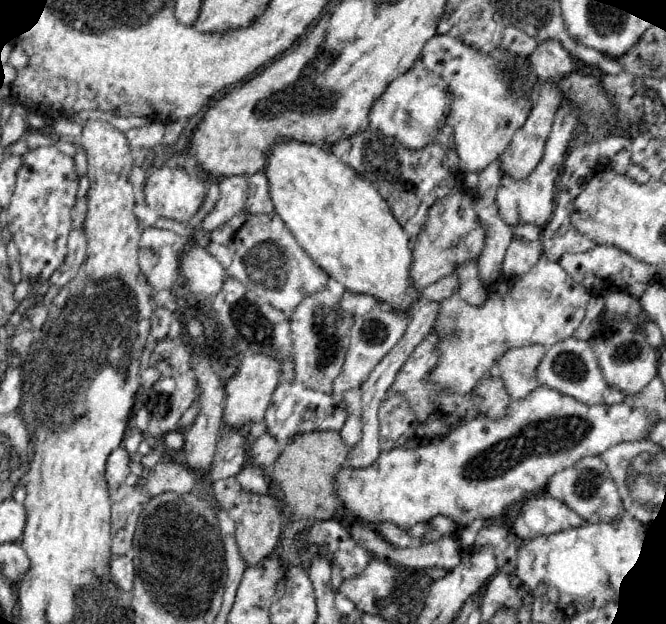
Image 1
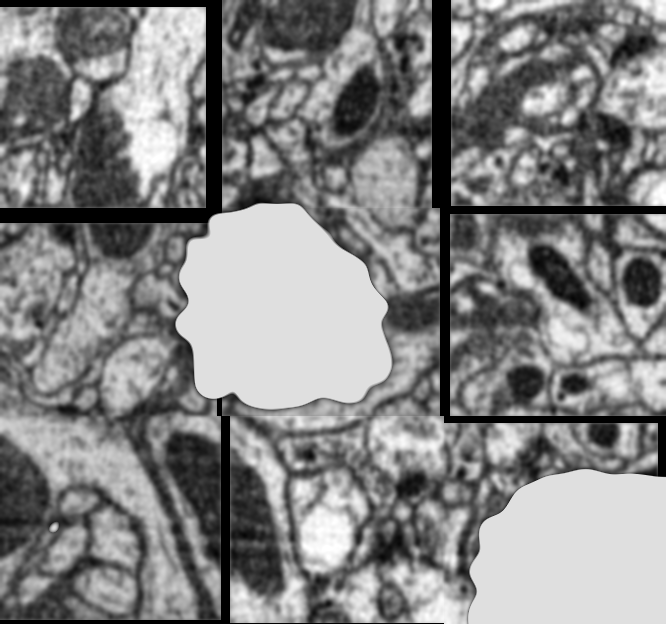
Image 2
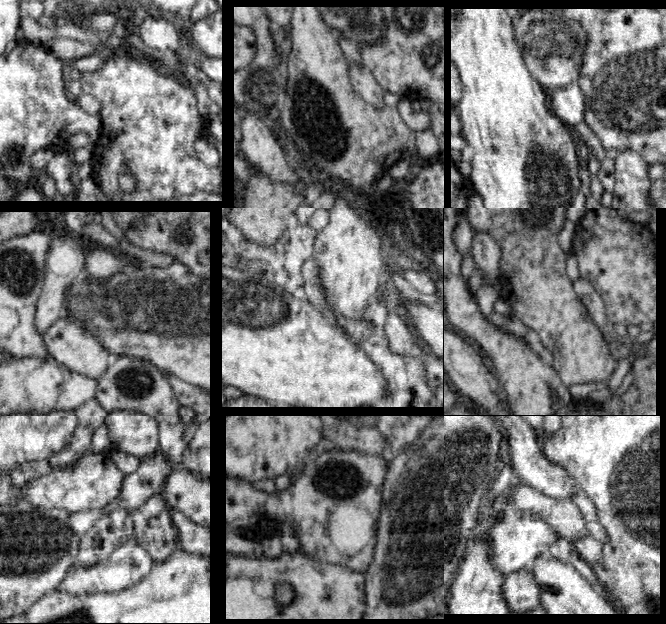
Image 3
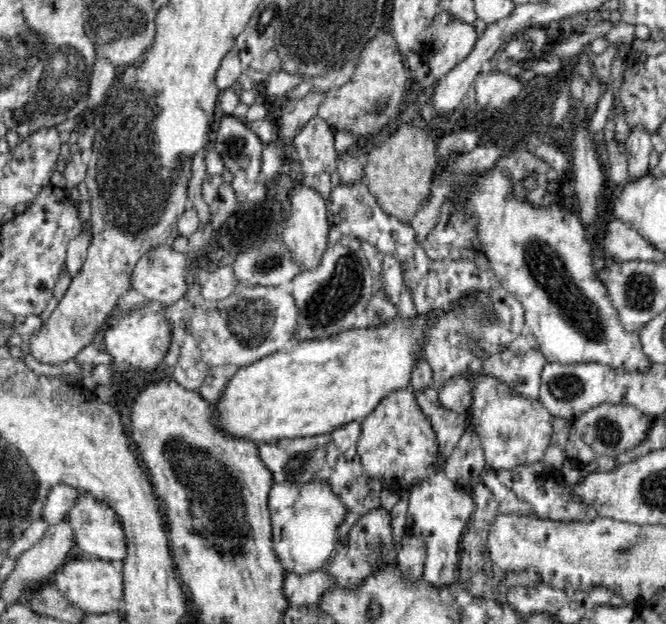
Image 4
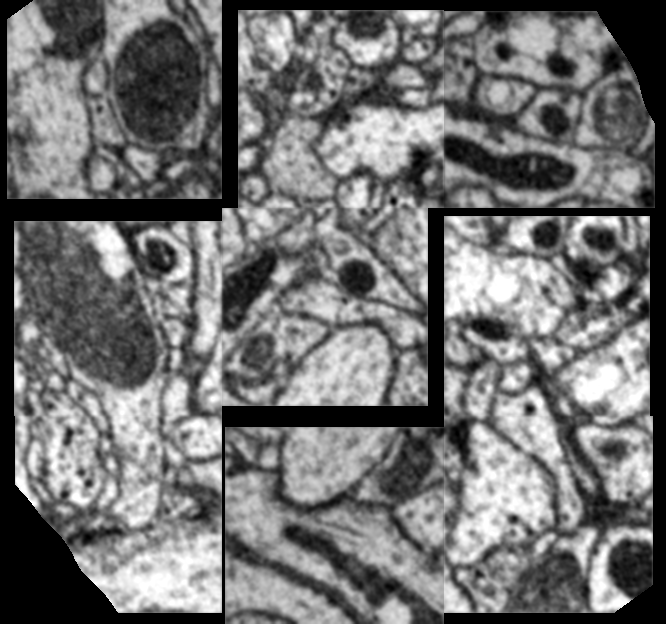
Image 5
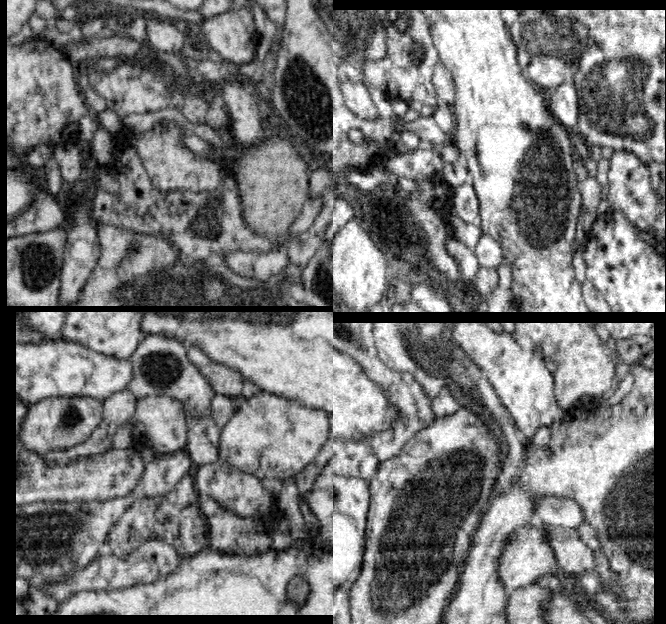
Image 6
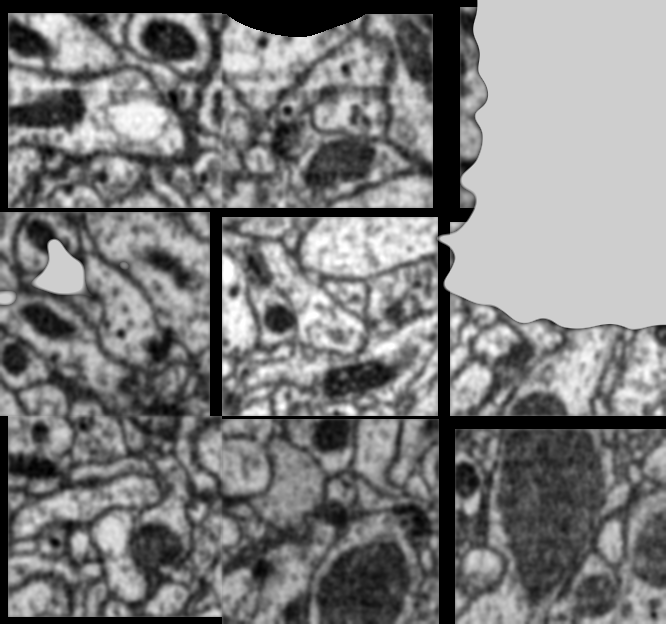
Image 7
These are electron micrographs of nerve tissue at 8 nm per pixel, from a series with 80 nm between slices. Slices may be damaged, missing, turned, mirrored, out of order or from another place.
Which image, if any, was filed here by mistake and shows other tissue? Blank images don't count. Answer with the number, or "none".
none

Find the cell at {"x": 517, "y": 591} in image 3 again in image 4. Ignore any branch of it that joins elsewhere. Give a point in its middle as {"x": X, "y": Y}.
{"x": 93, "y": 584}

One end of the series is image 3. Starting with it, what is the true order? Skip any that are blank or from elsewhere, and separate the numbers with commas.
3, 6, 2, 4, 1, 5, 7

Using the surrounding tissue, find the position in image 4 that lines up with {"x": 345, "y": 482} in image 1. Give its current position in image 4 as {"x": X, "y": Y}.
{"x": 430, "y": 173}

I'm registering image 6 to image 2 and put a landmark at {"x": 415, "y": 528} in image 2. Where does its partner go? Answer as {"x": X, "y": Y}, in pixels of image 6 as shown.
{"x": 273, "y": 521}

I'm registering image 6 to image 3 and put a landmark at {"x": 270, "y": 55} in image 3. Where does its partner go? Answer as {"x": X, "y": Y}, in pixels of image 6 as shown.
{"x": 265, "y": 43}

